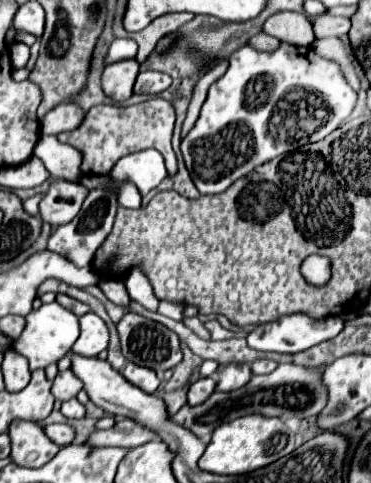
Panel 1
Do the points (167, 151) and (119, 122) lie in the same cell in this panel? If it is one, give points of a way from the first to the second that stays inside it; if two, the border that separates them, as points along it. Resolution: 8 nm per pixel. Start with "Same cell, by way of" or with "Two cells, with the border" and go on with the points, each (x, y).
Same cell, by way of (147, 131)

